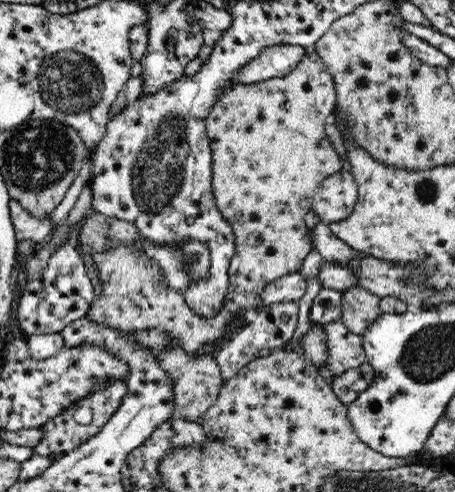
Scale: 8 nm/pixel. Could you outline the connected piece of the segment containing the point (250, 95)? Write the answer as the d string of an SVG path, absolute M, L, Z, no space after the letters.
M310 50L301 59L301 62L291 71L289 74L283 76L283 78L267 78L267 80L261 80L261 82L253 82L253 84L237 84L225 93L219 102L213 107L211 114L206 120L206 131L211 141L212 151L212 170L211 170L211 191L213 191L213 199L215 199L215 205L219 209L219 213L223 215L223 219L233 227L233 234L235 235L235 254L231 256L231 262L229 262L229 268L227 268L227 275L229 275L229 290L227 294L223 296L223 306L213 314L213 316L202 316L197 314L188 304L186 304L183 291L172 288L166 284L164 279L164 272L159 268L158 264L155 264L146 254L136 248L136 244L126 244L126 242L117 242L117 244L111 244L107 246L107 250L103 252L97 252L92 250L90 246L86 246L82 240L80 240L78 231L72 233L68 246L77 248L77 252L81 253L82 258L89 256L95 263L95 269L98 272L99 279L102 284L102 292L97 300L95 299L87 311L88 316L92 318L97 324L104 324L111 328L120 328L125 332L133 332L133 330L147 330L150 328L163 331L167 333L171 339L180 345L187 353L197 353L199 350L209 350L209 348L220 348L220 350L227 344L226 336L233 330L237 329L237 332L247 324L251 316L256 313L257 308L261 306L262 300L260 294L262 290L269 283L280 279L286 274L297 272L300 270L305 257L311 253L311 236L309 230L307 230L304 218L307 212L312 208L313 197L316 190L319 188L321 181L331 174L335 174L342 169L341 159L339 154L335 152L333 146L327 136L325 135L325 122L327 122L327 116L335 111L335 88L334 80L329 72L328 66L325 61L316 53L316 51Z

